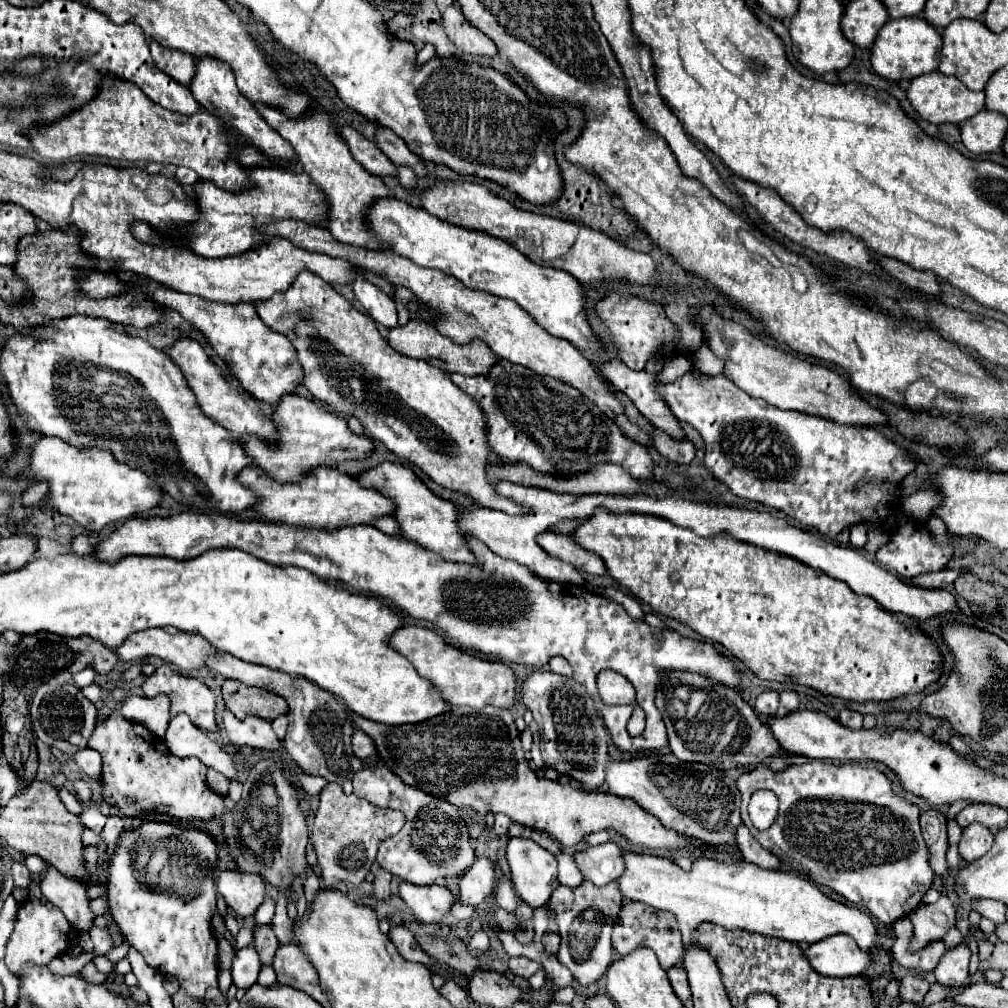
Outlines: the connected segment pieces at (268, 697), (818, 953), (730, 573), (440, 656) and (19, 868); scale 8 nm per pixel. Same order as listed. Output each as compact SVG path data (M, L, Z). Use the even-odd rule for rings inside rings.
M224 680L222 696L226 708L236 716L258 716L264 720L274 720L280 714L288 712L288 704L278 694L272 694L262 688L252 688L236 680Z
M834 934L810 944L804 954L816 972L834 978L860 976L874 966L874 956L866 950L860 950L856 940L848 938L846 934Z
M596 508L594 514L586 520L582 520L580 526L574 528L574 532L570 534L570 538L598 554L602 560L604 560L604 566L606 566L606 572L624 588L632 590L632 594L650 604L654 612L658 614L664 614L668 618L674 618L686 626L690 626L694 632L698 632L700 636L708 638L708 640L714 640L718 644L722 644L728 652L732 652L738 660L742 660L758 678L762 680L776 680L776 682L796 682L796 684L804 684L804 686L810 686L818 692L824 692L824 694L830 694L830 696L840 696L844 700L854 700L854 702L866 702L866 700L894 700L894 698L900 698L900 696L908 696L908 694L916 694L916 692L922 692L930 682L936 682L938 676L940 676L940 652L938 652L938 646L928 638L924 636L918 626L912 622L912 618L908 616L902 616L902 614L894 614L894 612L888 612L884 610L876 600L872 600L870 596L864 596L864 594L856 594L846 582L838 582L836 578L830 578L828 574L824 574L822 570L816 570L816 568L810 568L808 564L792 558L792 556L786 556L786 554L778 554L778 552L770 552L766 548L758 548L754 544L748 544L748 542L742 542L738 538L734 538L732 534L728 532L720 532L720 534L714 534L714 536L708 536L708 538L700 538L696 536L692 530L684 530L682 526L676 526L674 522L666 520L666 518L660 518L660 516L650 516L650 514L636 514L636 512L624 512L624 514L614 514L614 512L608 512L604 508Z
M402 626L398 628L390 640L388 646L402 656L406 656L416 672L432 682L442 698L452 706L470 706L470 708L484 708L488 704L498 708L510 708L516 700L516 676L514 672L502 664L502 662L488 662L480 660L476 656L470 656L450 644L444 642L442 636L438 636L430 628L422 626Z
M17 862L12 866L13 877L14 877L14 886L18 888L28 888L31 883L31 875L22 863Z

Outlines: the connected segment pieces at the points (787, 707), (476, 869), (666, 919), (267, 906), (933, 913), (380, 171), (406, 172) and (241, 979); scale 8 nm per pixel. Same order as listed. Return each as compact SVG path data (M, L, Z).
M780 692L780 708L776 712L776 716L782 716L782 714L788 714L788 712L794 712L798 708L798 694L796 692Z
M480 856L472 868L466 870L466 874L460 878L458 884L458 898L462 904L478 906L486 902L498 886L496 876L496 864L488 856Z
M626 904L622 906L620 918L616 920L616 928L612 934L614 948L620 952L620 956L626 956L628 952L632 952L638 946L648 946L654 950L654 954L658 956L658 962L664 970L672 968L682 958L682 938L680 938L680 930L674 922L674 916L670 912L662 912L662 910L654 910L650 914L646 906L644 906L644 910L638 910L638 908L640 906L626 906Z
M266 896L264 902L260 904L260 908L254 914L256 924L270 924L272 918L274 918L274 908L276 908L276 902L270 896Z
M942 896L936 904L918 906L910 914L910 920L912 920L914 930L916 930L914 942L912 942L912 950L920 950L928 942L940 940L946 934L946 930L950 926L954 926L956 910L954 910L952 902L946 896Z
M342 126L340 136L346 140L352 158L356 162L360 162L370 174L376 174L382 178L384 176L396 176L396 166L382 154L382 150L378 150L374 142L366 140L352 126Z
M398 166L398 180L404 188L414 188L416 186L414 170L410 166Z
M252 946L236 950L236 958L234 958L234 964L232 964L232 982L234 982L234 986L250 988L256 982L260 968L262 968L262 964L260 964L258 954Z

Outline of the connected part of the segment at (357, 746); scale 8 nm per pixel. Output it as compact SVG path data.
M356 730L352 736L352 746L354 746L354 754L366 762L376 762L378 754L376 754L376 744L368 738L368 734L364 734L362 730Z

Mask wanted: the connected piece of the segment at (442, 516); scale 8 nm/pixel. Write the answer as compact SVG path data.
M382 462L370 470L356 474L354 480L360 486L378 490L384 498L388 498L396 506L392 516L398 522L402 538L416 542L424 550L440 554L444 560L468 562L468 564L476 562L476 558L472 556L472 552L466 546L466 536L460 534L456 528L456 512L458 512L456 506L448 500L442 500L434 492L430 492L426 488L426 484L414 474L412 468L408 468L404 464L396 464L396 462Z

